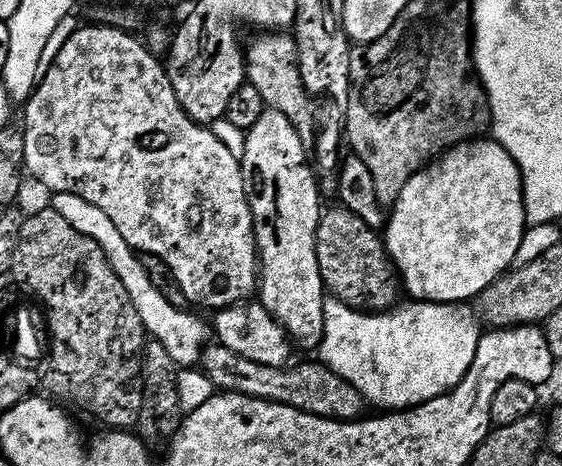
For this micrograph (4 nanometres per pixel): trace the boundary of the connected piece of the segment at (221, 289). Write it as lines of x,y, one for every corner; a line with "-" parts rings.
106,25
87,26
84,30
79,30
63,47
59,50
59,55
55,58
55,63
51,67
46,67
45,73
42,75
41,81
36,85
35,91
31,94
31,99
25,103
25,110
27,115
23,118
23,158
21,157
22,165
40,182
43,186
48,186
51,192
55,194
76,194
81,196
89,204
93,204
97,208
101,208
101,212
105,212
105,216
109,216
109,220
113,222
117,228
117,232
121,232
121,236
130,244
132,250
138,252
140,255
152,254
155,258
160,258
161,261
167,265
169,273
175,277
175,282
179,285
179,290
192,302
195,306
204,306
210,312
218,312
225,310
229,306
237,306
248,301
247,298
256,293
257,290
257,251
255,249
255,230
253,228
253,220
251,219
251,209
249,208
249,200
245,196
245,184
243,183
243,168
240,159
233,156
233,152
229,152
229,148
225,148
225,144
221,144
221,140
217,140
214,129
208,128
206,125
195,122
188,116
181,108
181,104
177,100
177,96
173,92
173,84
169,80
166,69
161,65
160,59
152,54
147,49
142,41
139,42
134,38
134,33
120,30
118,28
108,28

